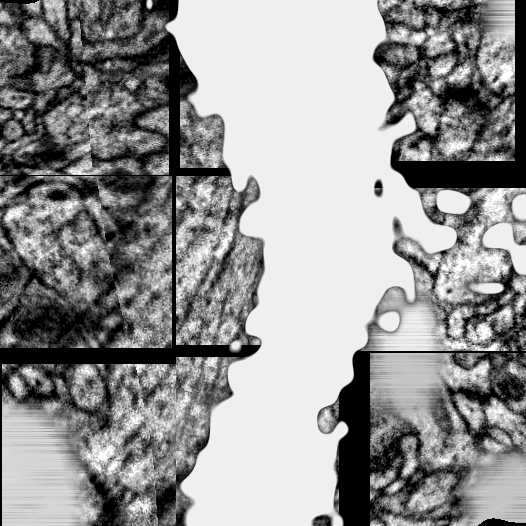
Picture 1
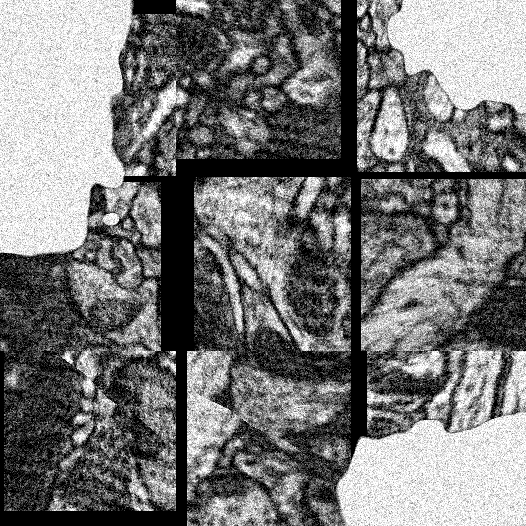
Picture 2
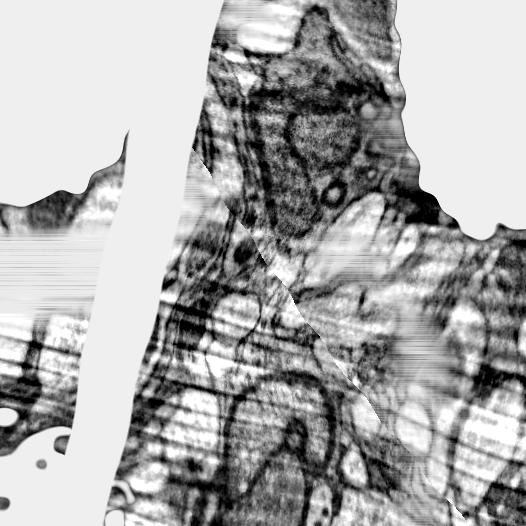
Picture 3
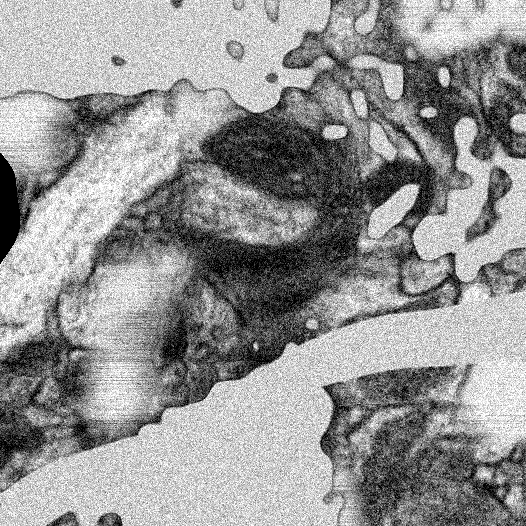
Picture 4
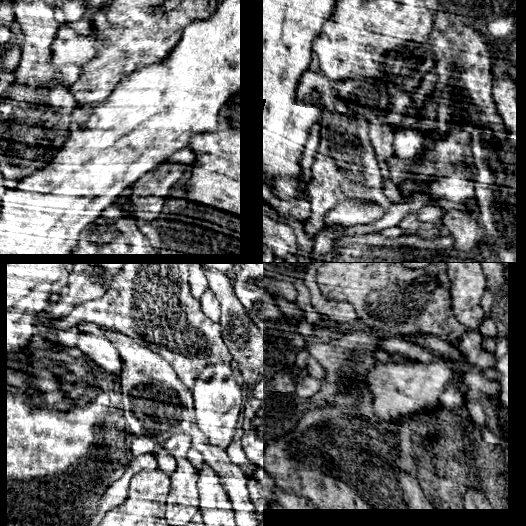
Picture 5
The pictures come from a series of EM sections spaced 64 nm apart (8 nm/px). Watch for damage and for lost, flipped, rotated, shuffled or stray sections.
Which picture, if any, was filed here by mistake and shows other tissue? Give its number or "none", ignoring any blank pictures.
3

